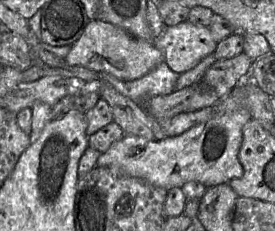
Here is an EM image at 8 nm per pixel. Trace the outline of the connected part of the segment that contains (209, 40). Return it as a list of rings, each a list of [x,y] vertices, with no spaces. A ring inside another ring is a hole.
[[[185,21],[175,26],[166,26],[154,45],[161,51],[169,68],[181,74],[194,68],[208,55],[214,54],[218,43],[208,27]]]

